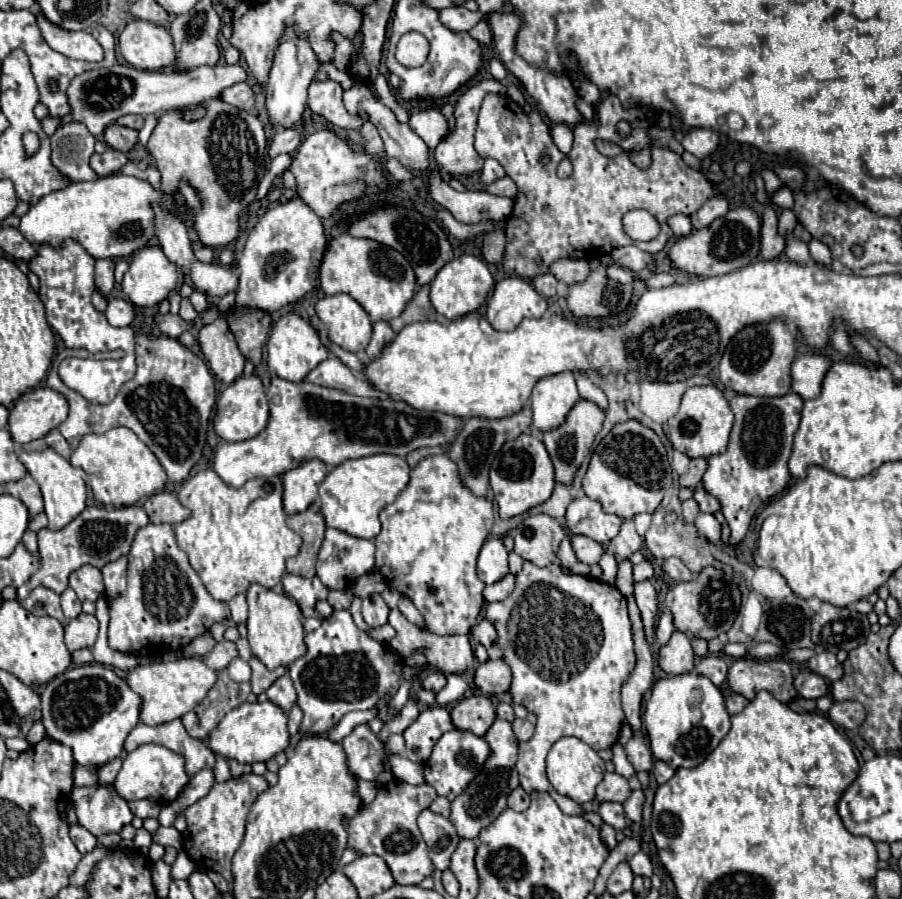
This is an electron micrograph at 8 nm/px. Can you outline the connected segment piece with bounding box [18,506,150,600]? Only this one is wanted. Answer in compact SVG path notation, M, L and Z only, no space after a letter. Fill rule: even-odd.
M90 506L62 530L42 528L38 532L38 550L42 556L40 570L32 574L26 586L18 588L18 600L24 600L38 586L44 586L44 588L54 590L56 594L62 594L68 586L68 576L80 566L92 564L96 568L102 568L104 564L114 562L120 556L128 554L138 528L146 526L148 522L150 522L148 514L142 506L128 506L120 510L106 510L106 508Z

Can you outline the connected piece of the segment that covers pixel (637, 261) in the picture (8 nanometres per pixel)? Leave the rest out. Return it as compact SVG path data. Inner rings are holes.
M634 244L632 246L622 246L622 248L616 248L612 252L612 260L616 264L620 264L622 268L628 268L632 272L638 272L642 268L646 268L650 262L652 262L652 256L648 252L642 252L640 248L636 248Z

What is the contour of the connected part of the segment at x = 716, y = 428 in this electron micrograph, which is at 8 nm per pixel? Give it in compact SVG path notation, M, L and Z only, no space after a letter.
M714 384L692 386L684 392L678 414L668 420L672 446L676 450L688 454L690 458L698 458L698 456L708 458L712 454L720 454L728 446L728 436L730 436L730 430L732 430L732 422L734 422L734 414L730 410L730 404Z

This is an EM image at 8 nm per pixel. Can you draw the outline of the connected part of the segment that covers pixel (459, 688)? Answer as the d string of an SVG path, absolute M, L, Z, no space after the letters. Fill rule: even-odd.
M446 674L446 680L448 680L446 686L436 692L436 704L438 706L450 706L450 704L458 702L468 688L466 680L460 674Z

